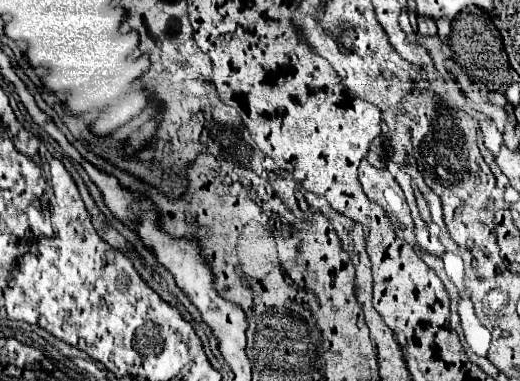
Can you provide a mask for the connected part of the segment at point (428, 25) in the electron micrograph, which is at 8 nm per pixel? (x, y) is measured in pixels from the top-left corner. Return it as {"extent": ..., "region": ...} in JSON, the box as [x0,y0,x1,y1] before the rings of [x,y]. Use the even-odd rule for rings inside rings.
{"extent":[417,16,437,36],"region":[[[419,16],[417,18],[417,26],[419,26],[419,36],[429,36],[429,34],[437,34],[437,26],[435,20],[429,16]]]}

